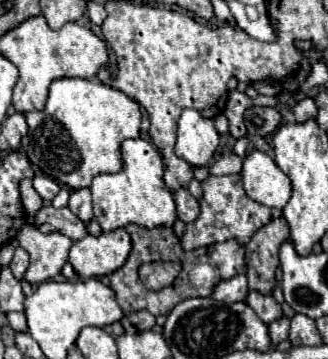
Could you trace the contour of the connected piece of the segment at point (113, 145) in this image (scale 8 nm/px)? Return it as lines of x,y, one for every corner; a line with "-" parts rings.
59,78
51,82
49,98
43,110
33,110
23,114
29,124
29,160
41,168
43,174
55,178
59,184
69,186
71,190
91,186
91,180
103,172
121,170
121,152
119,146
127,138
139,136
141,108
127,94
99,82
99,78

